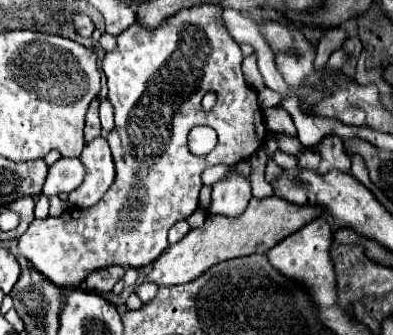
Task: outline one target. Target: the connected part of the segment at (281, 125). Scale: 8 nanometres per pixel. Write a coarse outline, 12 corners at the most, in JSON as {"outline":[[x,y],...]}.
{"outline":[[282,107],[264,109],[268,131],[296,137],[292,117]]}

